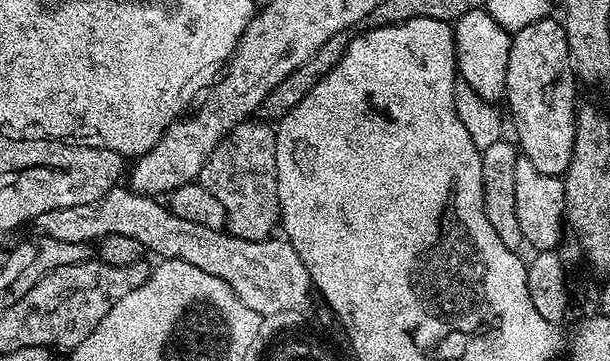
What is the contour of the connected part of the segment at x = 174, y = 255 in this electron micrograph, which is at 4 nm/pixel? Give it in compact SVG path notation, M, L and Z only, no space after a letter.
M116 186L111 192L104 194L104 198L96 198L96 202L84 202L84 206L64 206L60 210L44 210L44 214L37 216L32 224L33 227L38 227L37 231L43 236L56 238L56 242L72 242L73 244L93 245L95 242L103 240L108 234L124 234L128 238L136 238L136 242L140 242L151 253L155 252L156 255L163 256L163 261L187 264L190 268L204 270L204 274L212 274L216 278L228 282L228 286L232 286L236 298L240 302L244 302L244 306L248 306L251 310L256 310L256 314L260 314L267 321L273 322L273 320L283 320L286 324L298 324L301 320L306 320L310 316L310 292L312 296L312 281L308 274L308 270L304 266L304 262L300 262L300 254L296 254L296 250L288 241L286 241L286 239L271 238L268 240L245 240L244 238L236 238L223 229L213 229L197 222L188 222L187 219L178 218L176 214L170 211L165 203L159 202L155 197L145 196L139 192L134 192L129 186Z

